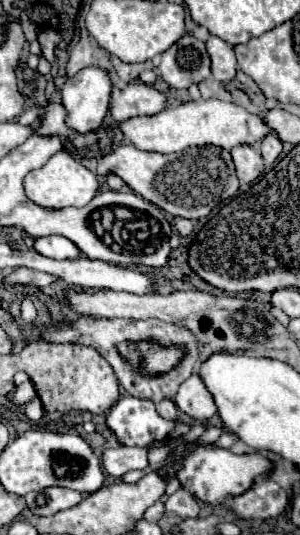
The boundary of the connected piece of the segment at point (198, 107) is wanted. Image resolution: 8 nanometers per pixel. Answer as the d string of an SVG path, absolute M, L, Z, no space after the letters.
M200 99L178 107L166 107L154 117L134 117L130 121L118 123L118 127L124 137L138 149L158 153L176 153L196 145L216 145L230 151L238 145L260 143L264 137L270 135L270 127L258 115L252 115L244 107L220 99Z

